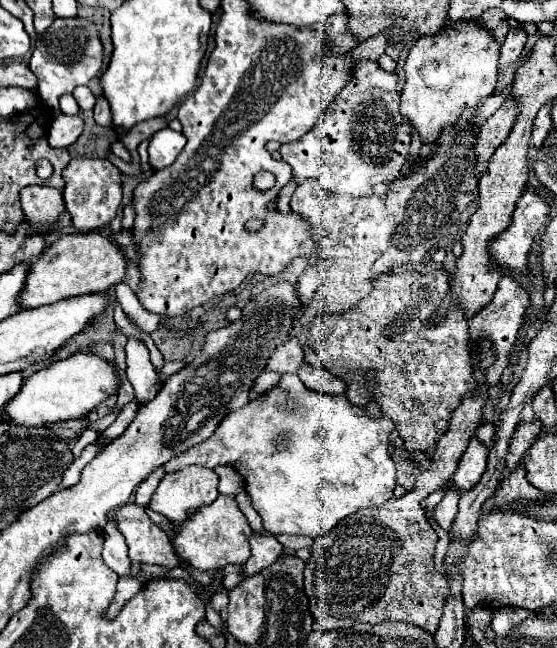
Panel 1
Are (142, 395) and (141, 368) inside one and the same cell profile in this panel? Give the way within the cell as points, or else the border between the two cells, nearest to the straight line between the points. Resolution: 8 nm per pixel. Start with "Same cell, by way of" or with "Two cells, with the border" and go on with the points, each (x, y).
Same cell, by way of (142, 382)

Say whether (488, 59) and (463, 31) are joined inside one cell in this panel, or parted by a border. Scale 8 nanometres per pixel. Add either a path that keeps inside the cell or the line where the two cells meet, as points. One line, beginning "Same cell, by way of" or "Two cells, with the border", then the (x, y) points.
Same cell, by way of (483, 56)

